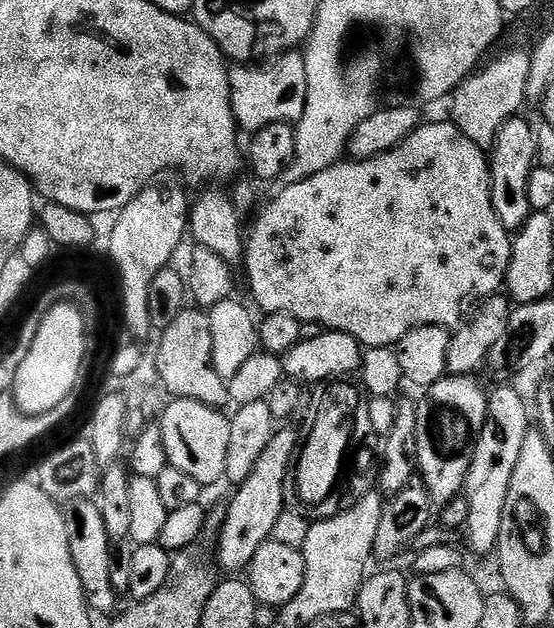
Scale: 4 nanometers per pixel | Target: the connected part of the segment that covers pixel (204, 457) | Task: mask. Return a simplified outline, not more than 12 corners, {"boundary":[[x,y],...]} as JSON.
{"boundary":[[179,397],[162,413],[168,464],[222,481],[230,417]]}

